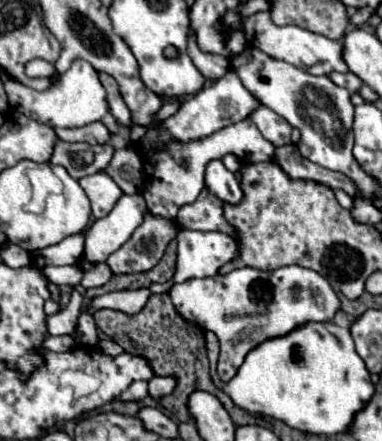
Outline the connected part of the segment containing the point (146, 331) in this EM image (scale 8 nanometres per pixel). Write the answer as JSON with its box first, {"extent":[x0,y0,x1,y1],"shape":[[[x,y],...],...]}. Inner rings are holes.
{"extent":[95,295,261,425],"shape":[[[151,295],[147,305],[137,313],[137,315],[127,315],[121,311],[111,311],[111,309],[101,309],[95,315],[97,327],[113,337],[127,353],[139,355],[151,363],[155,375],[175,375],[177,377],[177,389],[161,399],[161,407],[167,409],[171,415],[175,415],[179,421],[189,421],[189,411],[187,411],[187,395],[195,389],[203,389],[213,393],[215,397],[221,399],[229,415],[237,425],[257,425],[261,423],[261,417],[249,415],[247,411],[239,409],[227,393],[217,389],[211,381],[209,375],[209,359],[207,359],[207,349],[205,349],[205,333],[193,323],[187,323],[173,307],[171,299],[167,295]]]}

